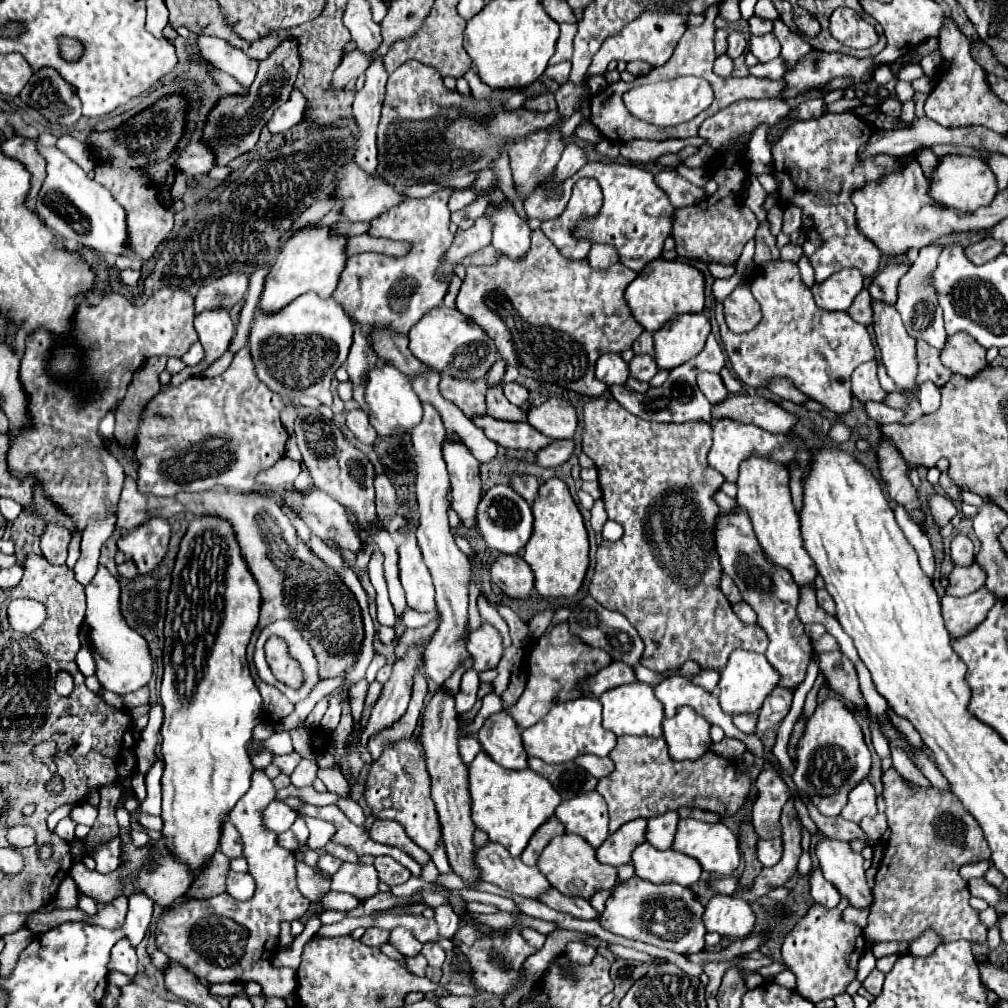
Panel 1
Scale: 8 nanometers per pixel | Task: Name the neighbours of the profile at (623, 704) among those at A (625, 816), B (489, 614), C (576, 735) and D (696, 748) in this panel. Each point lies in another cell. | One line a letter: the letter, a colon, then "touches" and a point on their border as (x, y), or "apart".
A: touches (640, 735)
B: apart
C: touches (601, 720)
D: touches (661, 728)

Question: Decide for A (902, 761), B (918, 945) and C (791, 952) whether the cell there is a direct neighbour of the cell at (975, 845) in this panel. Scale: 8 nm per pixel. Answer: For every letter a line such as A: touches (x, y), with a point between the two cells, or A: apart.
A: touches (909, 779)
B: touches (926, 929)
C: touches (865, 937)

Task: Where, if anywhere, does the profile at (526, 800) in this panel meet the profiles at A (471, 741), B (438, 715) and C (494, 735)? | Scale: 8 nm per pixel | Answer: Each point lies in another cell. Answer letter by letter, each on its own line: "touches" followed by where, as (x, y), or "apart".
A: touches (475, 756)
B: touches (470, 797)
C: touches (501, 765)

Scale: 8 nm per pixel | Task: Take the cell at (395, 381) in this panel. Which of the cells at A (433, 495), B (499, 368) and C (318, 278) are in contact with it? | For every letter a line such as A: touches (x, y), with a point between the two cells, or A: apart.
A: touches (422, 416)
B: apart
C: apart

